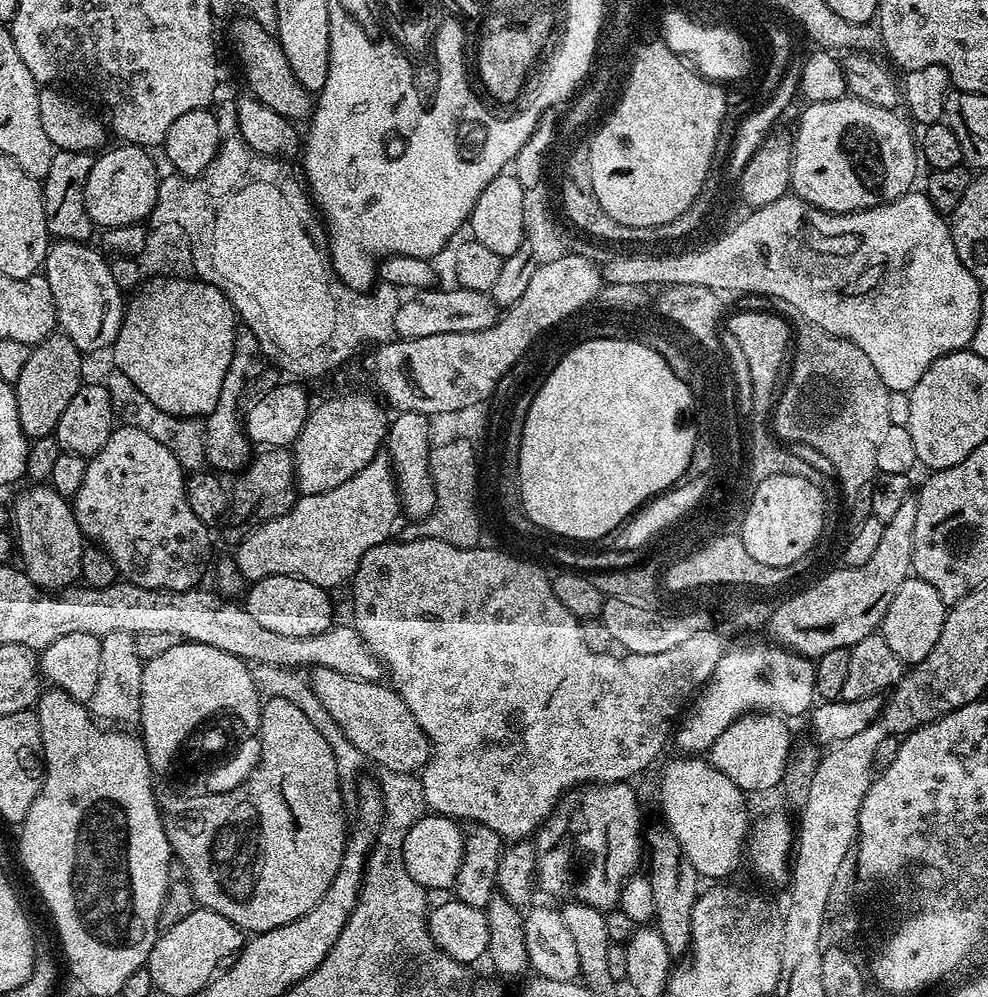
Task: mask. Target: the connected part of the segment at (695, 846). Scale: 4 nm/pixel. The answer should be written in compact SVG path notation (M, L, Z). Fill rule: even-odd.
M680 754L664 768L660 776L660 808L664 811L663 823L672 831L684 857L694 866L697 876L716 882L728 878L740 864L740 851L746 848L750 836L750 819L748 820L748 804L746 794L722 770L712 765L711 759L701 758L696 754Z

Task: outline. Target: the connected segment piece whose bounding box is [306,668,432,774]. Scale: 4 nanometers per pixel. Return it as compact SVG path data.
M314 668L307 673L306 684L322 706L338 722L353 746L364 755L365 761L377 764L388 772L416 774L432 756L432 743L426 738L422 726L410 714L410 706L384 682L350 678L338 670Z

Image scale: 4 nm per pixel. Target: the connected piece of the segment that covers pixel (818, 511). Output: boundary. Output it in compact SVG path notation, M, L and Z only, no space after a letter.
M774 474L757 486L750 498L746 534L748 550L767 564L786 564L804 560L807 552L820 540L824 532L826 505L822 490L806 478L794 478L794 474Z

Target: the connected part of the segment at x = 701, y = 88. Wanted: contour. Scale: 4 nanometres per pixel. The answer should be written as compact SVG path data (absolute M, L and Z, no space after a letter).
M656 38L637 50L616 109L593 134L588 148L587 183L597 202L614 221L634 228L658 227L678 220L698 198L712 168L711 158L718 153L716 143L722 120L730 111L720 88L723 87L717 81L701 76L689 61L668 49L663 39Z

